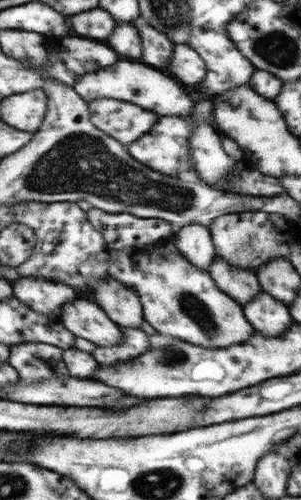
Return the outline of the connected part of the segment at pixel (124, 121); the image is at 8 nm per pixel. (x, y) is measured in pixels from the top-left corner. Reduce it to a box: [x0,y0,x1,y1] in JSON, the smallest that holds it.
[89,98,159,147]

